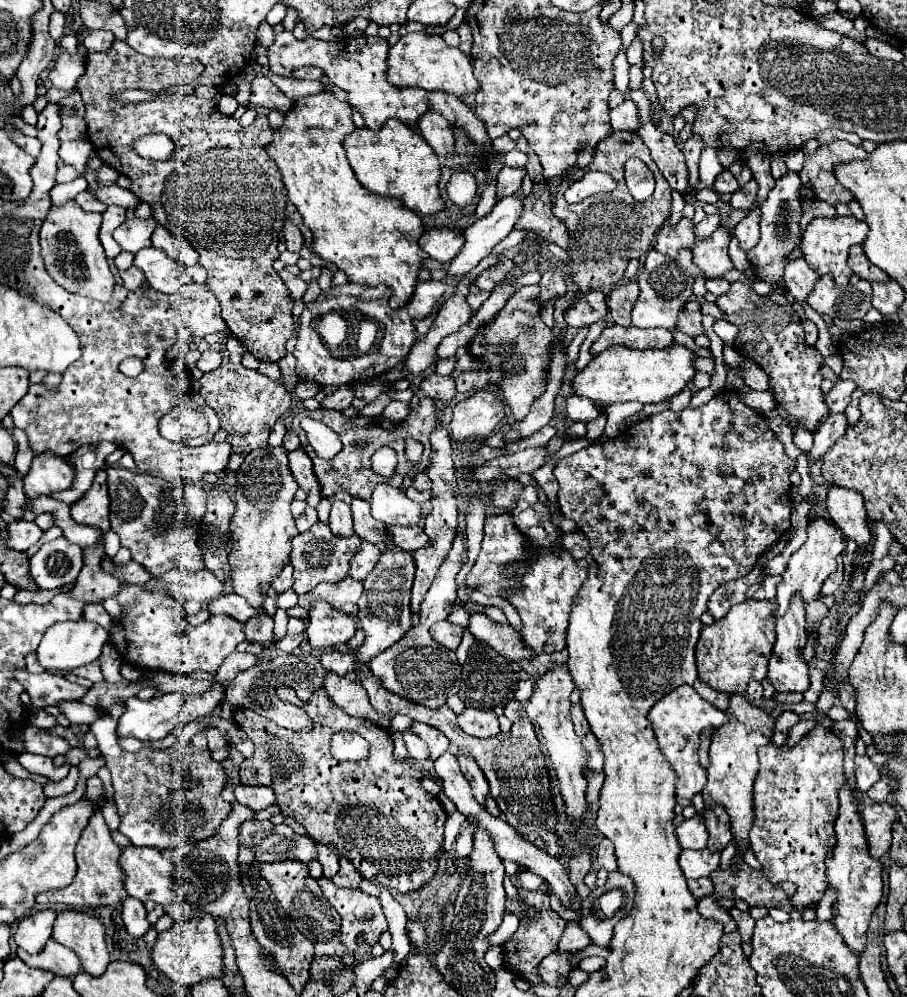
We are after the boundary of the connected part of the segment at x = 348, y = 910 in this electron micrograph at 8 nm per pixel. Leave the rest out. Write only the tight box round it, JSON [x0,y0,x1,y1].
[318,878,388,950]

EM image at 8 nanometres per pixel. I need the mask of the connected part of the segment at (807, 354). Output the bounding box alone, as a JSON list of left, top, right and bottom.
[716,282,828,432]

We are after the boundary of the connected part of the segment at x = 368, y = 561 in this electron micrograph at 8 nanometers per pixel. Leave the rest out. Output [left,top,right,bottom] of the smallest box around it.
[348,542,380,580]

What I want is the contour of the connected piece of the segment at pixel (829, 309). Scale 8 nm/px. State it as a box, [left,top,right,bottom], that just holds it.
[806,274,872,320]

